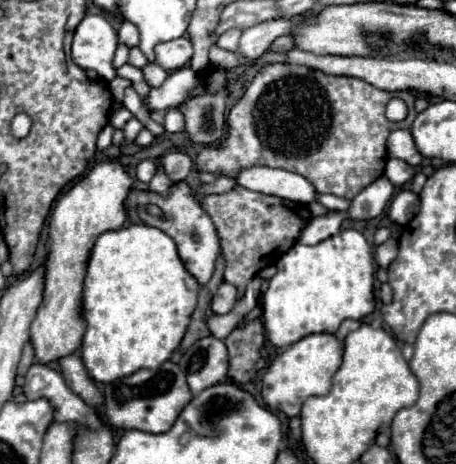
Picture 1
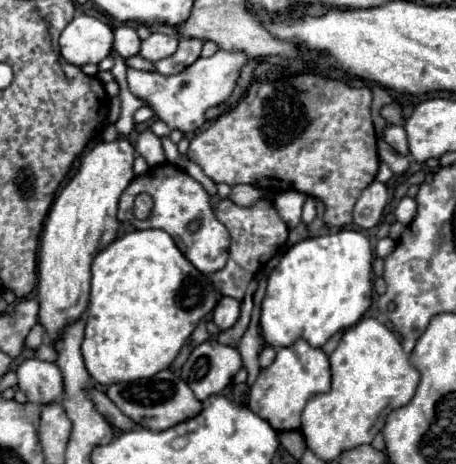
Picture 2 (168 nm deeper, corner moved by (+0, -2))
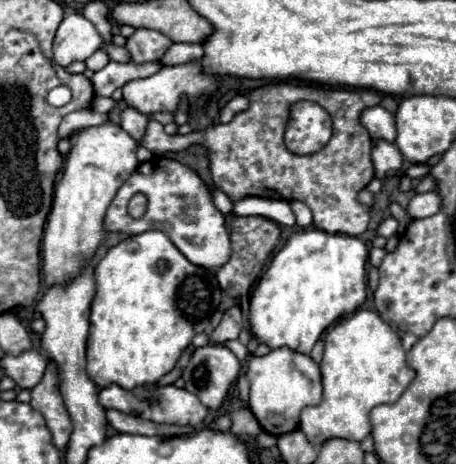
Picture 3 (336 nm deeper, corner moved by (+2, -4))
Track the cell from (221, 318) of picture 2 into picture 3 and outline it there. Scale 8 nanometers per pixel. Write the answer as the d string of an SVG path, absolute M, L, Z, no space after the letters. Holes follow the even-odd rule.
M232 306L224 312L220 324L216 326L216 330L210 334L210 338L214 342L228 342L228 340L234 340L238 338L240 330L244 326L244 320L242 320L242 314L240 314L240 308L238 306Z

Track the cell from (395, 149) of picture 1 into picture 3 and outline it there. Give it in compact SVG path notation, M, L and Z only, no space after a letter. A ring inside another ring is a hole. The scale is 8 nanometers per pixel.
M382 106L364 110L360 120L374 140L382 138L382 140L388 140L390 144L396 140L396 124L392 124L392 114Z

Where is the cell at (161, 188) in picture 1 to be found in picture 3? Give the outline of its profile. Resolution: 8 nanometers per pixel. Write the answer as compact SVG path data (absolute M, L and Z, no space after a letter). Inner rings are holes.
M126 108L122 112L122 124L120 124L138 144L140 140L144 138L144 132L146 132L146 126L148 126L148 116L134 110L134 108Z

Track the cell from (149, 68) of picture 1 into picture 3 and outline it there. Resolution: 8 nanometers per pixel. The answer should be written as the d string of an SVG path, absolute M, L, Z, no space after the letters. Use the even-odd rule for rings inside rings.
M104 44L104 50L108 52L108 56L114 60L114 62L128 62L130 56L128 56L128 50L126 48L120 48L120 46L106 46Z

